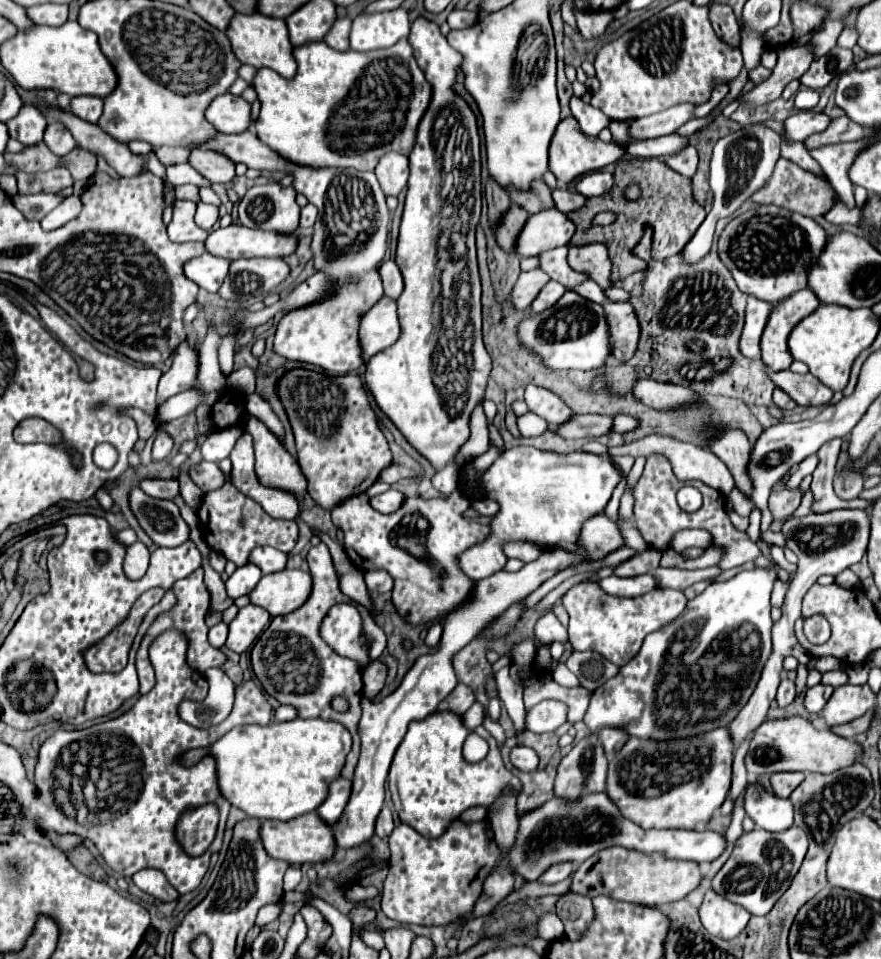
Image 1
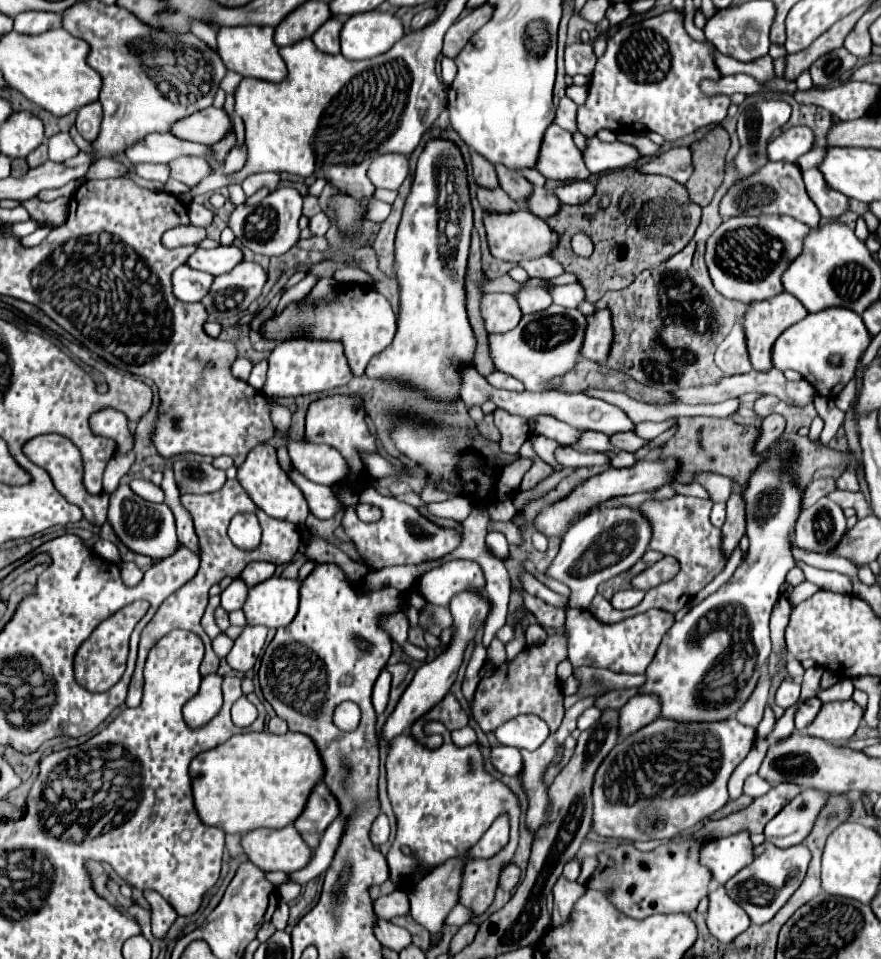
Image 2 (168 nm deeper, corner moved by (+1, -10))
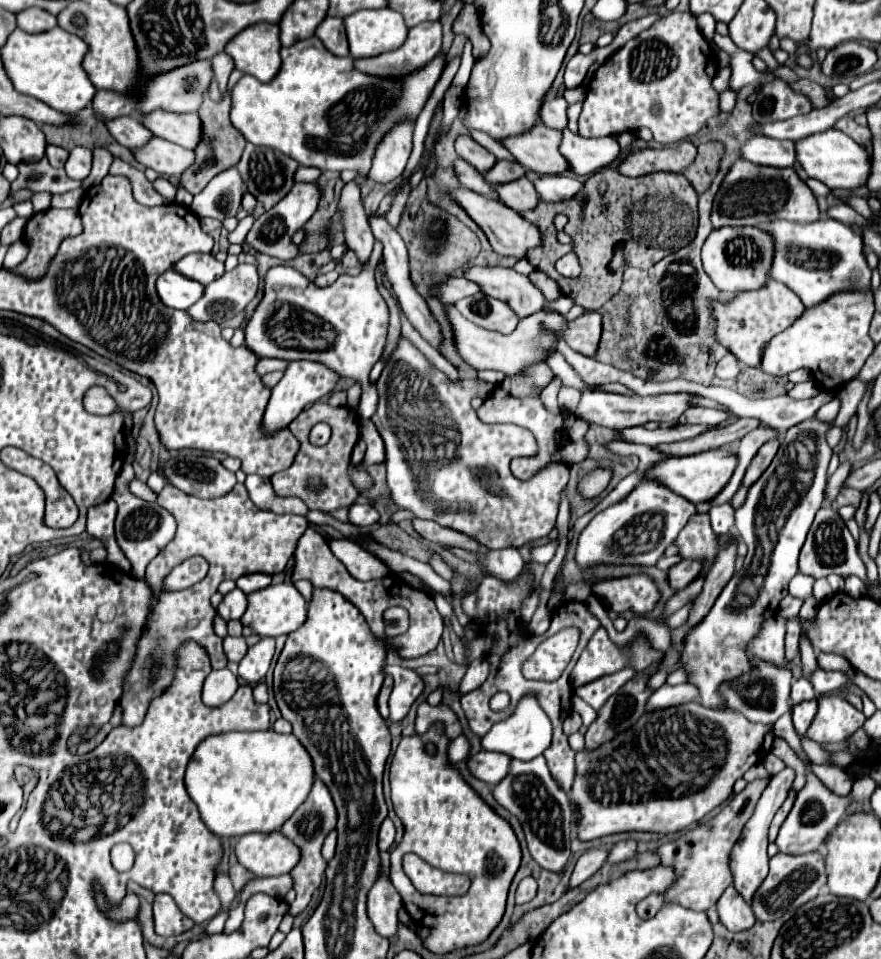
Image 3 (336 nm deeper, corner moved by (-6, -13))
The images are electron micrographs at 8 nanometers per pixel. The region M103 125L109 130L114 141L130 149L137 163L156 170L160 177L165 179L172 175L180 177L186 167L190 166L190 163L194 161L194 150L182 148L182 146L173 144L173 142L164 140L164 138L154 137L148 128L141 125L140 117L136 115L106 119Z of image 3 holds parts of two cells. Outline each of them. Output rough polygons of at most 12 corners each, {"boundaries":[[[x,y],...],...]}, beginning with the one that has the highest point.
{"boundaries":[[[136,115],[106,119],[114,141],[141,148],[154,137]],[[159,137],[130,151],[137,163],[165,179],[180,177],[194,150]]]}

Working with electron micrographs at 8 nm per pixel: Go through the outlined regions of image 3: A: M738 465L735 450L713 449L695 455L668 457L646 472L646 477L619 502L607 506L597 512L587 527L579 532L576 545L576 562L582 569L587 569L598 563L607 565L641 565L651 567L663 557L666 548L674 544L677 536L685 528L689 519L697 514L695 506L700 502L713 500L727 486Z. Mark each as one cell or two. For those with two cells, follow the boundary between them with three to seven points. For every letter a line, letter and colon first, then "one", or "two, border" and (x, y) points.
A: two, border (645, 478), (658, 479), (664, 485), (667, 485), (696, 504)

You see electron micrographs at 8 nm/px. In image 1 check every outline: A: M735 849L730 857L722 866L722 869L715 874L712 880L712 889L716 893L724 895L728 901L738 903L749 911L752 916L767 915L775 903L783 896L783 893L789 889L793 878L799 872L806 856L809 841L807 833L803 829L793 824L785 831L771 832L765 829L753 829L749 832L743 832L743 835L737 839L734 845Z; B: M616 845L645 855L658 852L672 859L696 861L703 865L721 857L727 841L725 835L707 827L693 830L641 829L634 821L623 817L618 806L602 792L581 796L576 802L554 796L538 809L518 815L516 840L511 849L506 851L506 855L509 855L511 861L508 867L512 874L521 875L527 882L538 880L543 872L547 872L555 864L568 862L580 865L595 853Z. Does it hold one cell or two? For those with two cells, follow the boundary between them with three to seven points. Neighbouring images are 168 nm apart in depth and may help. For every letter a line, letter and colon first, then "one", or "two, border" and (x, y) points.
A: one
B: one

